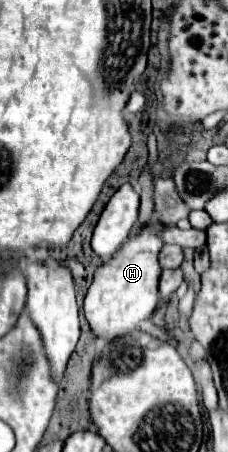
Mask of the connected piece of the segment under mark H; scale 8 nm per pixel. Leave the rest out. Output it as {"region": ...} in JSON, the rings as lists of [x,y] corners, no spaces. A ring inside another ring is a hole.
{"region":[[[148,225],[134,239],[128,239],[122,249],[94,273],[94,281],[84,299],[84,315],[96,337],[104,341],[120,339],[128,333],[140,329],[140,323],[148,321],[158,307],[158,275],[162,273],[158,265],[158,253],[162,241],[158,231],[164,227]]]}

